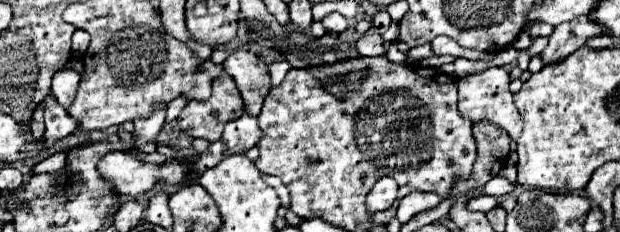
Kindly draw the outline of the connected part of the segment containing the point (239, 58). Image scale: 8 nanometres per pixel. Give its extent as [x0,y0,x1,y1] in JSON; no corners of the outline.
[222,49,270,117]

